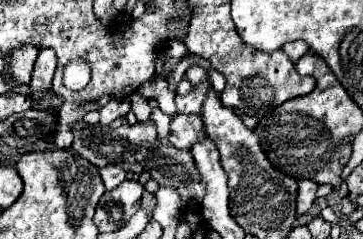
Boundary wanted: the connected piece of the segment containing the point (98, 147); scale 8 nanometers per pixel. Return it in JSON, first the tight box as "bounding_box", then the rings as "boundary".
{"bounding_box":[72,121,206,203],"boundary":[[[78,121],[72,129],[76,137],[76,153],[94,163],[96,167],[102,165],[118,165],[124,171],[134,171],[138,175],[150,173],[154,169],[156,181],[162,187],[174,187],[184,203],[202,203],[202,195],[206,195],[206,183],[202,183],[202,177],[198,175],[198,169],[194,167],[194,157],[190,151],[178,151],[172,145],[162,145],[158,141],[156,125],[150,121],[128,125],[124,123],[118,129],[106,127],[106,125],[88,125],[84,121]]]}

